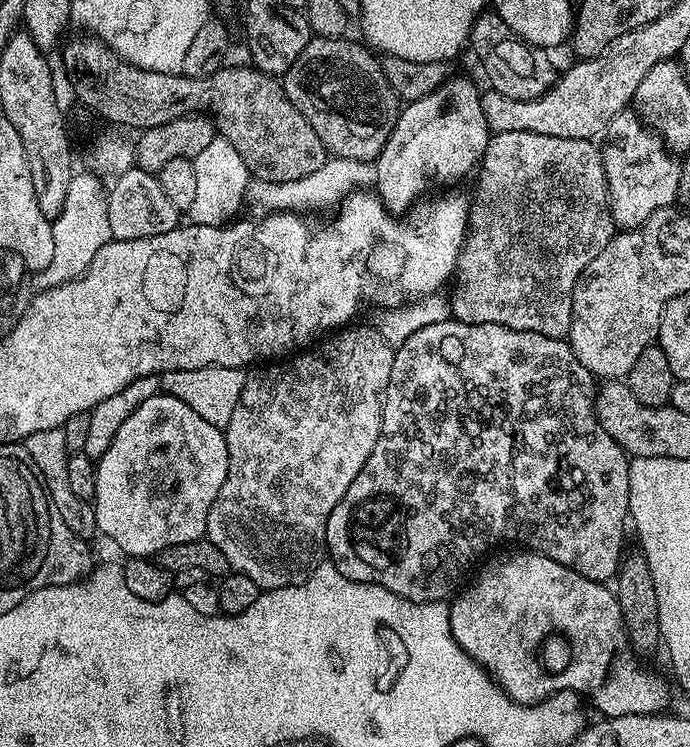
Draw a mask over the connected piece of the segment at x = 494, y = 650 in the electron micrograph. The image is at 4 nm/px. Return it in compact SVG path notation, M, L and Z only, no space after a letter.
M516 550L513 556L508 556L505 560L500 560L497 564L490 565L460 597L458 596L451 601L448 609L450 628L454 634L454 638L458 642L458 646L462 646L462 650L466 650L482 667L488 669L492 679L499 684L500 689L514 703L538 704L541 700L547 698L547 696L554 695L555 692L571 690L581 697L589 696L596 703L596 708L600 711L599 715L604 718L610 716L654 716L663 713L667 709L664 708L668 704L667 682L654 669L647 668L640 661L643 659L638 655L636 649L633 648L631 642L628 640L628 632L624 629L622 610L616 601L615 591L611 587L605 586L601 581L586 578L582 574L578 574L558 562L554 562L554 558L544 556L540 552Z

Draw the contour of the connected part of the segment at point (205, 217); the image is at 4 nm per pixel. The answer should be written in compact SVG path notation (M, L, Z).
M217 138L210 142L210 146L204 147L202 154L192 157L191 161L198 187L194 202L190 202L188 207L187 219L202 226L227 225L237 215L235 212L246 204L250 173L246 162L242 162L242 154L238 154L230 142Z

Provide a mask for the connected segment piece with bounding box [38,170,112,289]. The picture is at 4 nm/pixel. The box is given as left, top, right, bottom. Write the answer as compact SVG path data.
M77 171L73 175L66 190L66 206L62 208L62 214L58 214L52 221L54 254L50 258L50 266L46 266L38 273L41 289L70 282L74 277L83 274L90 266L90 262L94 262L94 254L98 254L98 250L102 250L102 246L106 246L112 239L106 184L100 181L103 179L99 175L87 171Z

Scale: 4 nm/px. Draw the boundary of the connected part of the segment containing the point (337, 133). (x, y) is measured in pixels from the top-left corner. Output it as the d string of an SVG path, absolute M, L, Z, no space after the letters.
M316 36L308 41L306 50L298 54L294 66L290 66L290 70L282 77L284 93L288 101L303 114L306 122L310 122L314 134L318 134L325 149L331 155L333 152L334 155L341 156L341 161L344 162L375 161L382 146L386 146L398 122L402 107L400 97L394 94L390 82L386 82L386 74L382 70L377 53L371 47L360 44L355 44L352 38L335 40L325 36Z

